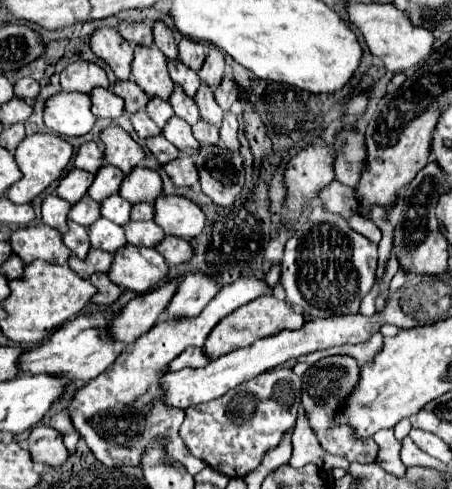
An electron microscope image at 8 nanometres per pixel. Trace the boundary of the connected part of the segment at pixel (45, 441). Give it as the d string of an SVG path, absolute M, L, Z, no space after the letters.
M39 424L31 430L29 438L29 452L35 462L45 462L53 468L61 466L63 460L67 458L67 448L63 444L63 438L57 430L53 430L47 424Z

